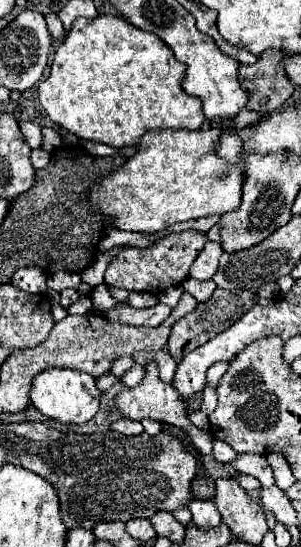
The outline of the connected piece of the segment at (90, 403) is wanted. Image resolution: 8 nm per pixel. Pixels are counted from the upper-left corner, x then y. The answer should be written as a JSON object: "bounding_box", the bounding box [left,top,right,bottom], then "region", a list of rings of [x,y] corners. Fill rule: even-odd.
{"bounding_box":[31,369,101,423],"region":[[[47,369],[33,379],[31,403],[43,415],[59,423],[87,423],[99,411],[101,391],[95,385],[95,377],[75,369]]]}

